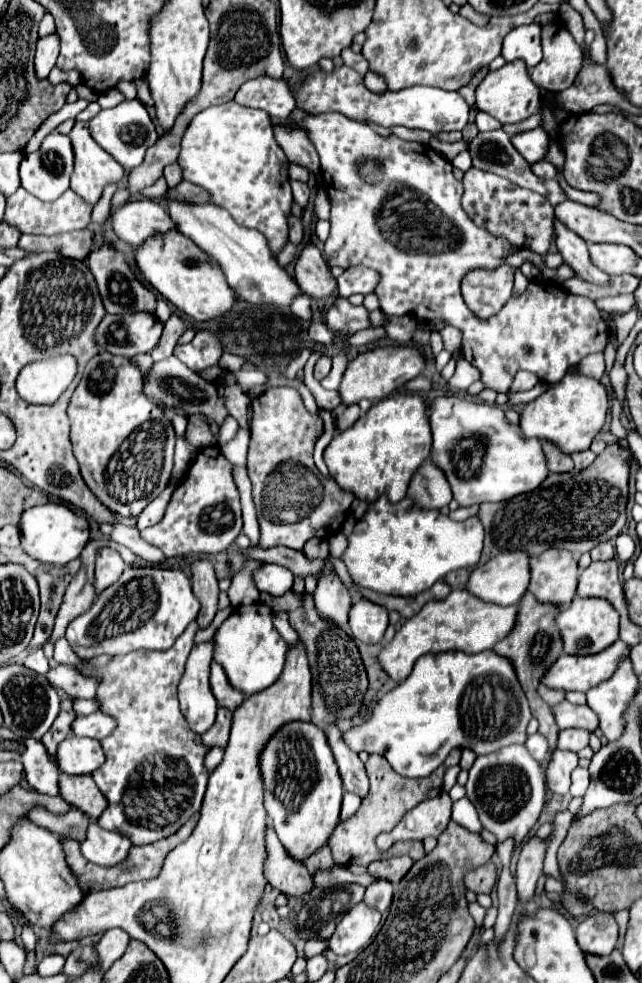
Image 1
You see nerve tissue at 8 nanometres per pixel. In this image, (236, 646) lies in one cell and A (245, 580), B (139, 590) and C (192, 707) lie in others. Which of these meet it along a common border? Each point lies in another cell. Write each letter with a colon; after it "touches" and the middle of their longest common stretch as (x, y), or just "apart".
A: touches (246, 603)
B: apart
C: touches (212, 652)

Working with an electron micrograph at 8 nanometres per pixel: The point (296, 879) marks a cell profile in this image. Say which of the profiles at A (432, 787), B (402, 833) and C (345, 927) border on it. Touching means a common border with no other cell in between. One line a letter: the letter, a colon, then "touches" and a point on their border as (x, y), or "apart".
A: touches (307, 868)
B: apart
C: apart

